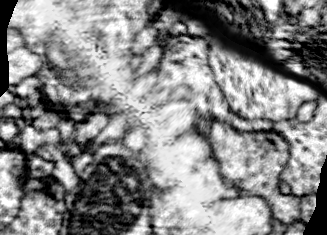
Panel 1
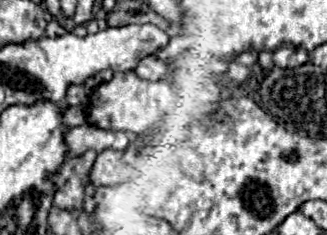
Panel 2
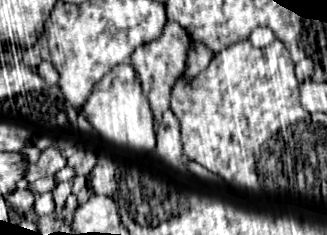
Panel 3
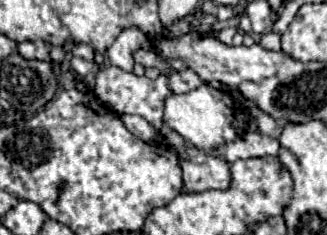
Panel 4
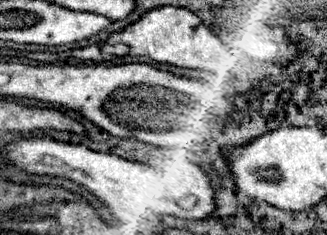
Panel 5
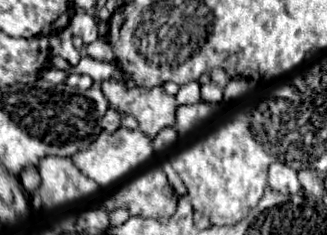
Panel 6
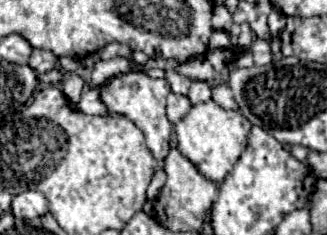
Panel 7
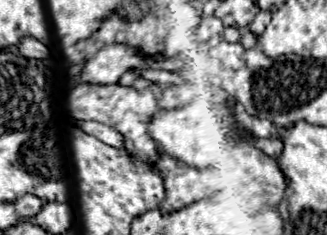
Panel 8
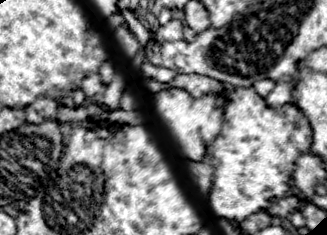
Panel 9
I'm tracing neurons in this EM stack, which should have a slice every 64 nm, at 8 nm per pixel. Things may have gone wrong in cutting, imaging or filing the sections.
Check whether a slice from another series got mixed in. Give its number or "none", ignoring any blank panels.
5

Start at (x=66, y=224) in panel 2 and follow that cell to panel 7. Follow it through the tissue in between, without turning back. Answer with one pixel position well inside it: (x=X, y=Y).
(x=295, y=229)

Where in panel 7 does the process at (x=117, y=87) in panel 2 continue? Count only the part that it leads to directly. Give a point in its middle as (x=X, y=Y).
(x=213, y=139)

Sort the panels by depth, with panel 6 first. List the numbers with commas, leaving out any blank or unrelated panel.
6, 1, 7, 3, 9, 8, 4, 2

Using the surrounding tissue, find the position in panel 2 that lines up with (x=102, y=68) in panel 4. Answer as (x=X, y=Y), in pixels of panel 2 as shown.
(x=217, y=77)

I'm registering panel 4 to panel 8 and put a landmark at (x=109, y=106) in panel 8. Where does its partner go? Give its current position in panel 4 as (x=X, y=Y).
(x=132, y=93)

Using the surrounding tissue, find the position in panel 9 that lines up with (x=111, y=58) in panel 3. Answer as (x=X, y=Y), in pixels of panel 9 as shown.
(x=224, y=153)

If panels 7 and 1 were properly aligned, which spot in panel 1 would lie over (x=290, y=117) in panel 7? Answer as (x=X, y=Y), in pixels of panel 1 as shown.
(x=122, y=214)

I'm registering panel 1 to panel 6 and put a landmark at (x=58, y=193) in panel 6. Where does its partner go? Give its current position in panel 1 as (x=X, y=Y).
(x=172, y=227)

